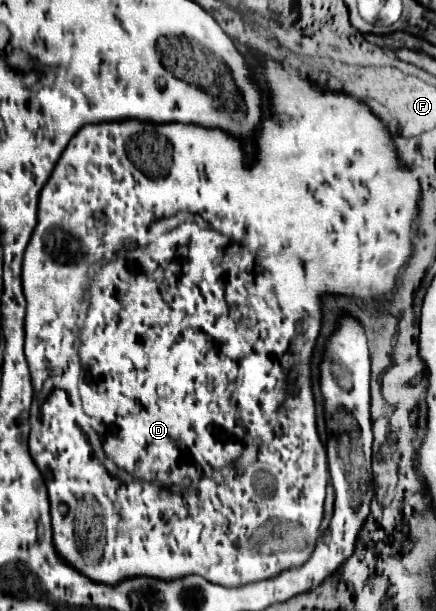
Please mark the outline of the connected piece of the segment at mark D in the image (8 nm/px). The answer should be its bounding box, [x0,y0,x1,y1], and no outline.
[22,58,420,586]

